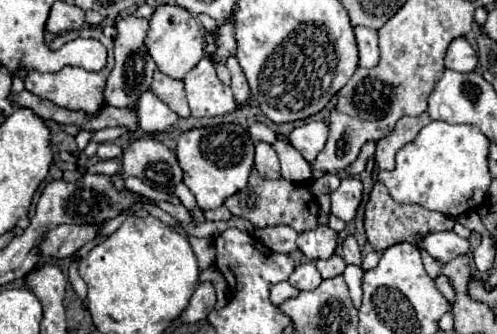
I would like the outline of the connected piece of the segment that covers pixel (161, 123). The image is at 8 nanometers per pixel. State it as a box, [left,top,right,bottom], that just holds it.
[139,91,179,133]

